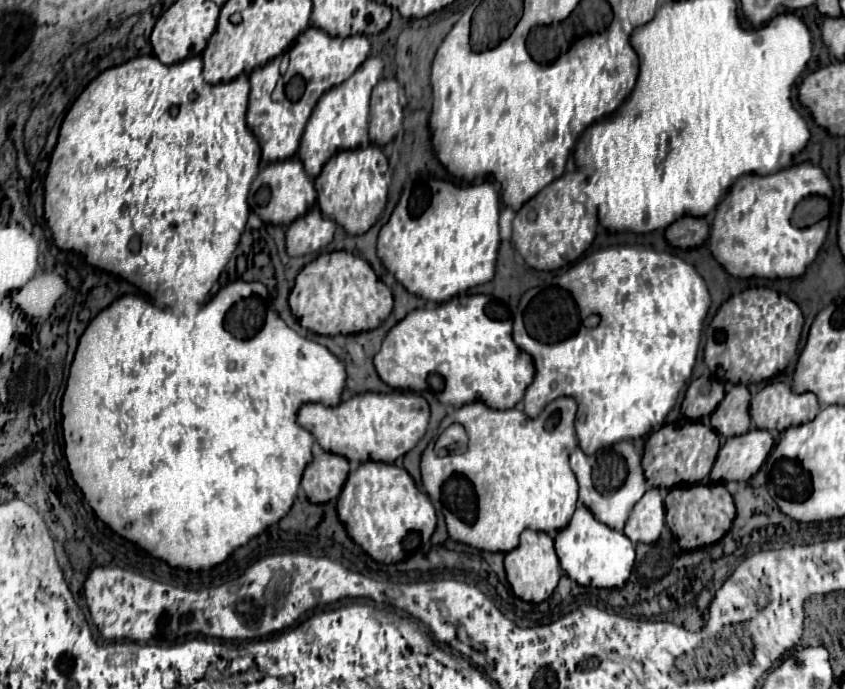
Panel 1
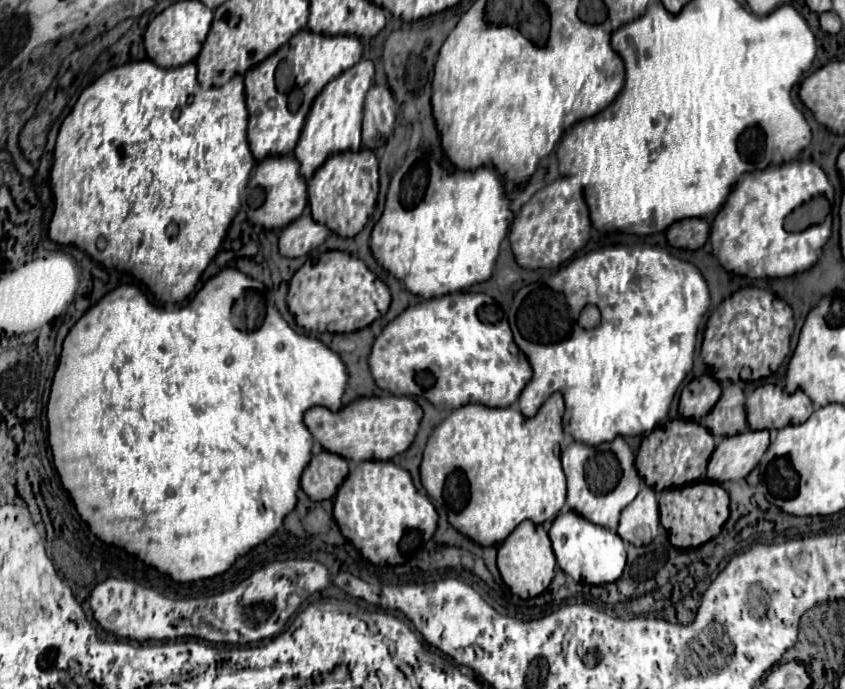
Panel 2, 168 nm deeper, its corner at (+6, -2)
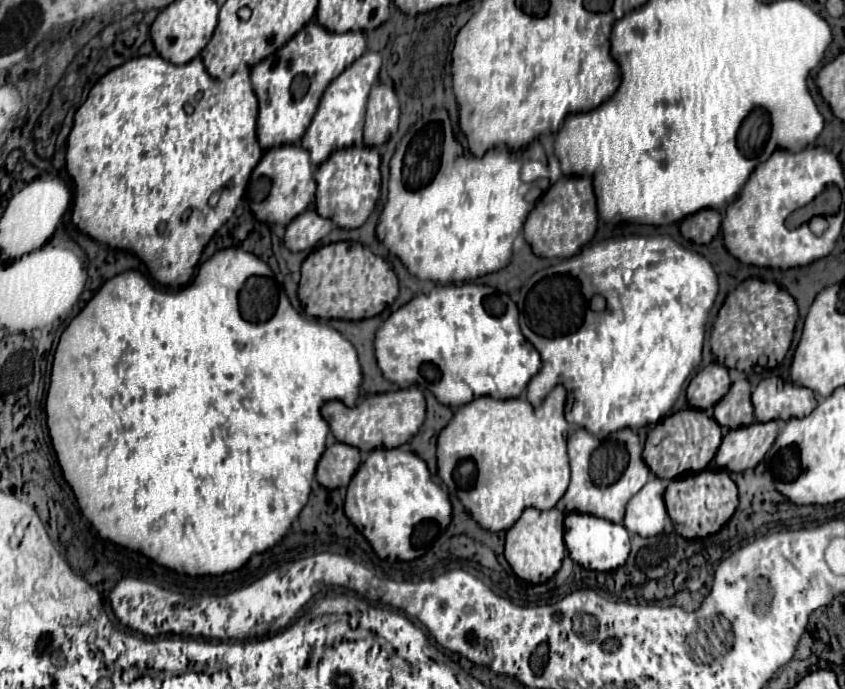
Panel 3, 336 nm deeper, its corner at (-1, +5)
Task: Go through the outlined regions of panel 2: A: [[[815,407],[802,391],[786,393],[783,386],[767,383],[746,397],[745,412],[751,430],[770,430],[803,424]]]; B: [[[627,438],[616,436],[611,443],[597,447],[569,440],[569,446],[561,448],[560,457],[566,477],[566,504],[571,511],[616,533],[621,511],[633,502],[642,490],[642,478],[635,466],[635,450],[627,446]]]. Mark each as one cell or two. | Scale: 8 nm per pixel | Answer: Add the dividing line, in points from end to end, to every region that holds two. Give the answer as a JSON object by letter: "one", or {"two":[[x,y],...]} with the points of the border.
{"A":"one","B":"one"}

